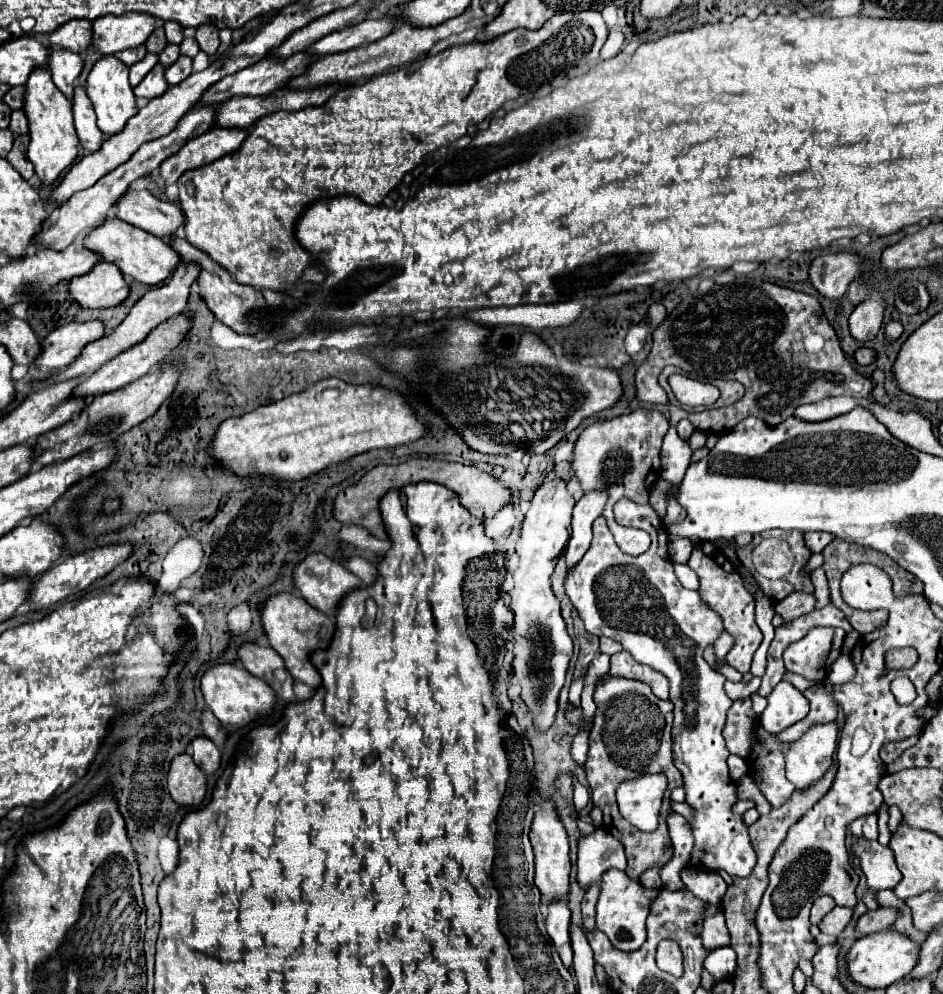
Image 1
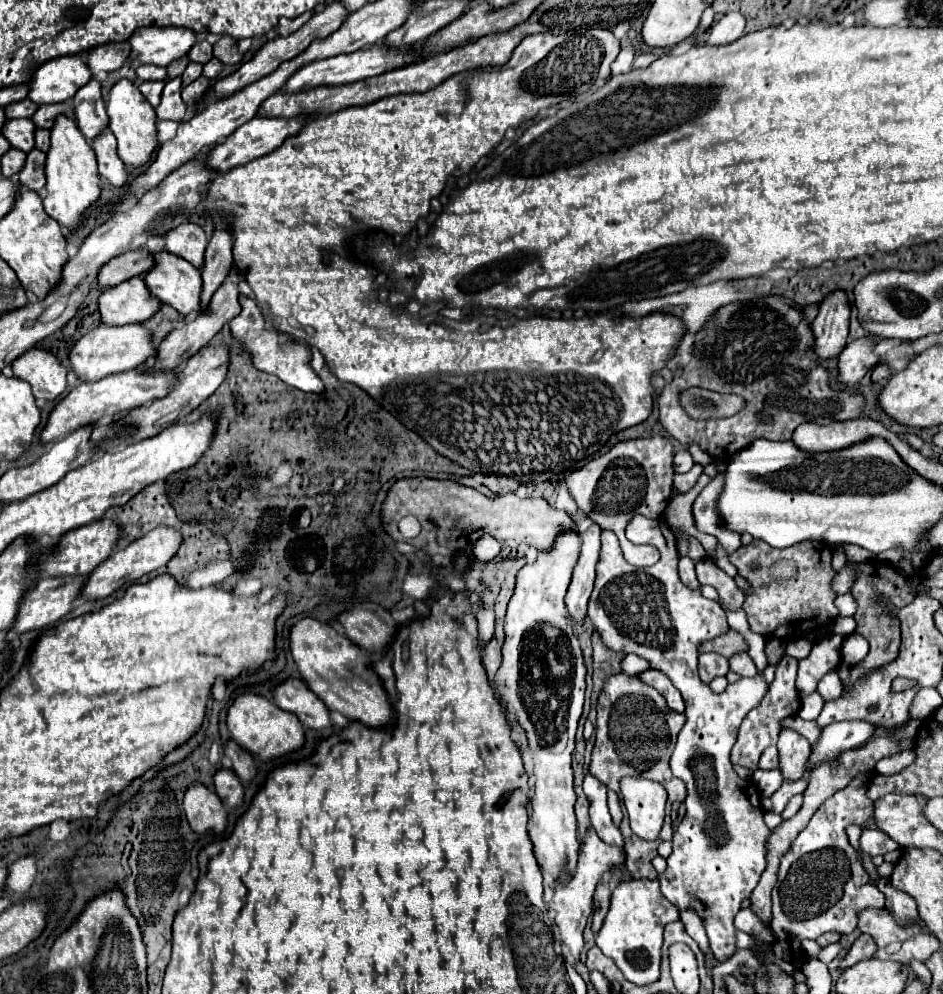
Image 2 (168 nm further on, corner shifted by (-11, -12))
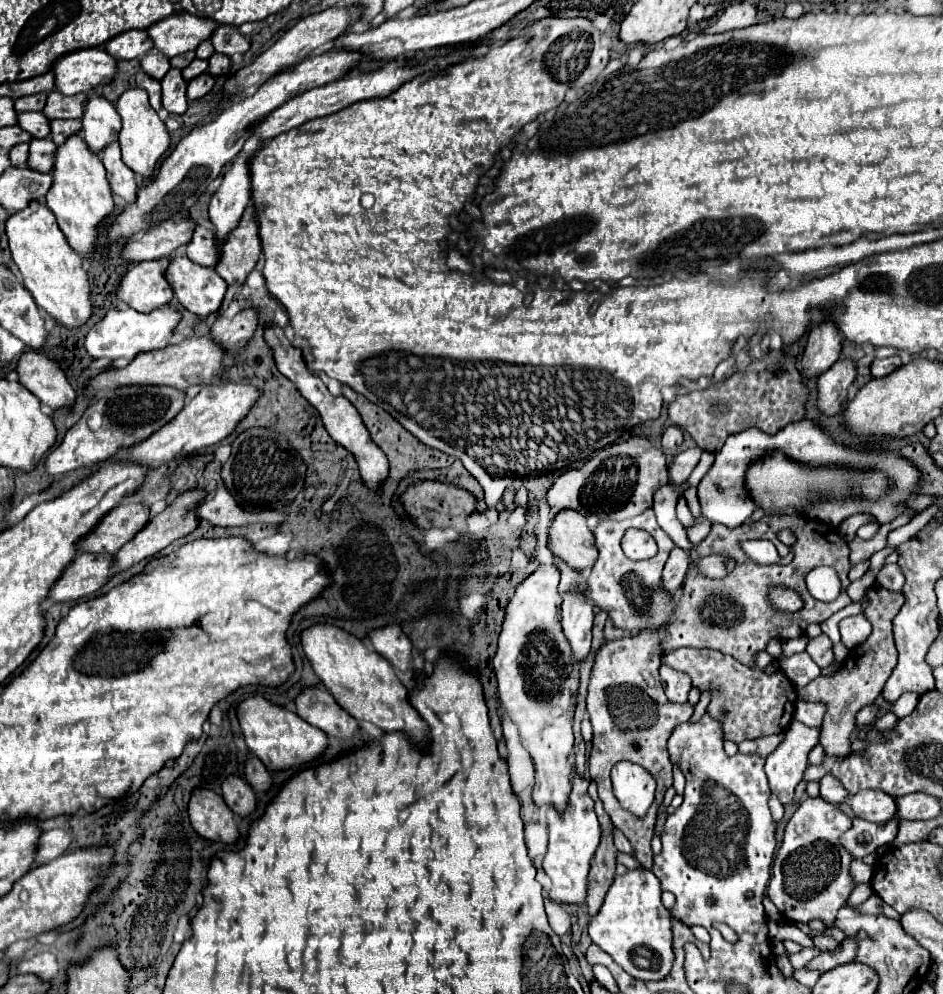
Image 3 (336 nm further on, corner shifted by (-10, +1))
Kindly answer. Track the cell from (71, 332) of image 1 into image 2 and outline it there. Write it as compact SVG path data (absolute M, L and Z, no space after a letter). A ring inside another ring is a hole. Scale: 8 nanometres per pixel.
M100 324L98 328L84 334L70 350L70 356L68 356L70 370L80 380L86 380L86 382L98 380L98 378L104 378L104 376L110 376L116 372L134 370L156 354L156 348L150 344L150 340L152 340L150 332L140 324L128 324L128 326L120 326L120 328L110 328L110 326Z

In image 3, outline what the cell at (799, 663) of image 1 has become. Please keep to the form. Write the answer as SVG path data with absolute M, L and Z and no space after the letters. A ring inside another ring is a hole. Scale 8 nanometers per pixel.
M819 635L815 639L809 639L807 643L807 653L811 655L811 659L821 667L829 667L833 663L833 643L829 641L827 635Z

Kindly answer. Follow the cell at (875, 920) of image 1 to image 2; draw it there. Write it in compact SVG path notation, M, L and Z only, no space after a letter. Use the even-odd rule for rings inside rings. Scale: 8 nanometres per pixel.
M862 934L862 936L852 944L852 948L848 950L848 954L844 956L840 968L844 970L844 968L854 966L854 964L860 962L860 960L872 958L872 956L874 956L874 950L878 950L878 946L874 946L874 940L872 940L868 934Z

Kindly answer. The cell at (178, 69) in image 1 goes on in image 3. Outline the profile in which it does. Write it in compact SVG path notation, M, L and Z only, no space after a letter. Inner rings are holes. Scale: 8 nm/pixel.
M201 73L199 77L195 77L193 81L189 81L189 87L187 87L189 101L195 101L195 99L205 97L207 93L211 93L213 85L215 85L215 79L209 73Z

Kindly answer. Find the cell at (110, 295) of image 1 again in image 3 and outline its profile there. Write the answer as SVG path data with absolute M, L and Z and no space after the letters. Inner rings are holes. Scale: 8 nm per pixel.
M171 259L135 263L123 277L117 297L135 311L149 313L173 299L173 289L165 279Z

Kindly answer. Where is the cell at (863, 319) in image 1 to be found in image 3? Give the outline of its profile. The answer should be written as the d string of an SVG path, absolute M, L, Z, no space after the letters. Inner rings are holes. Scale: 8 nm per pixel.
M839 359L833 369L825 371L817 379L817 409L819 413L833 417L839 413L843 401L847 399L847 389L853 383L857 371L847 359Z

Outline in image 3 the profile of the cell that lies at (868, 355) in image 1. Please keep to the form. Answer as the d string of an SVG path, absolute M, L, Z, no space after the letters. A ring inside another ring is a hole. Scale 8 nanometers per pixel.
M893 355L893 357L887 357L887 359L881 359L881 361L873 361L873 365L871 365L871 375L875 377L875 379L881 379L881 377L885 377L885 375L889 375L889 373L893 373L895 369L899 369L903 365L903 361L901 361L901 357L899 355Z

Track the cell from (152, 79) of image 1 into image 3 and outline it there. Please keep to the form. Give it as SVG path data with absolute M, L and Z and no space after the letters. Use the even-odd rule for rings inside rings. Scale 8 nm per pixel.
M169 69L161 79L163 85L163 107L169 113L185 113L187 111L187 83L179 69Z

